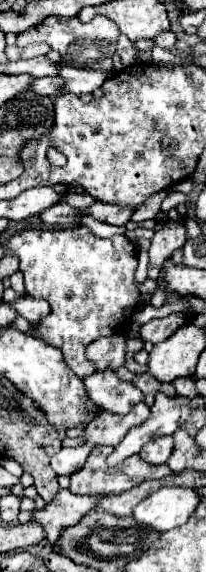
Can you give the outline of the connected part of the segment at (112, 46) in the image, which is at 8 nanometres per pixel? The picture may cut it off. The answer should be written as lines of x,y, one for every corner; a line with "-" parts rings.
96,16
90,22
80,22
78,18
46,18
42,26
34,26
34,30
26,30
18,34
16,46
24,48
28,44
40,44
46,42
52,50
56,50
62,58
60,62
74,68
88,68
88,70
102,70
112,72
112,56
116,52
116,38
118,38
118,26
114,20
106,16

